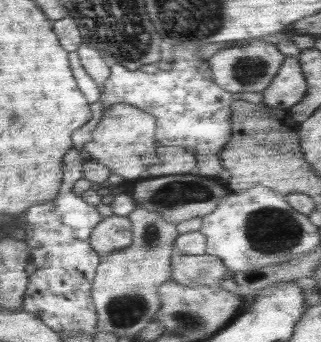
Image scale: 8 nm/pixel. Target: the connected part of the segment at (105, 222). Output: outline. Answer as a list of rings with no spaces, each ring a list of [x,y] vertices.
[[[111,215],[102,218],[93,228],[89,241],[90,246],[103,258],[130,246],[132,239],[131,220],[124,215]]]

